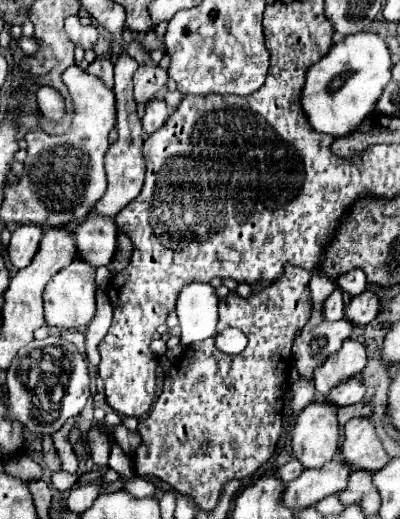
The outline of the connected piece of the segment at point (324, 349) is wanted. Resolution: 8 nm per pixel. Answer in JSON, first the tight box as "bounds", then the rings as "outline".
{"bounds":[292,272,356,378],"outline":[[[314,272],[314,274],[312,274],[312,280],[310,280],[312,314],[310,314],[306,326],[302,328],[302,334],[294,340],[294,346],[292,346],[292,360],[294,360],[294,366],[296,366],[296,370],[298,370],[302,376],[306,376],[306,378],[312,376],[312,370],[314,370],[316,366],[320,366],[326,356],[338,352],[342,340],[350,338],[350,336],[352,336],[352,330],[356,328],[356,326],[354,326],[350,320],[346,320],[346,318],[336,320],[336,322],[330,322],[330,320],[324,318],[324,300],[326,300],[326,296],[328,296],[334,288],[336,288],[336,280],[330,280],[328,276],[324,276],[324,274],[320,274],[320,272]]]}

